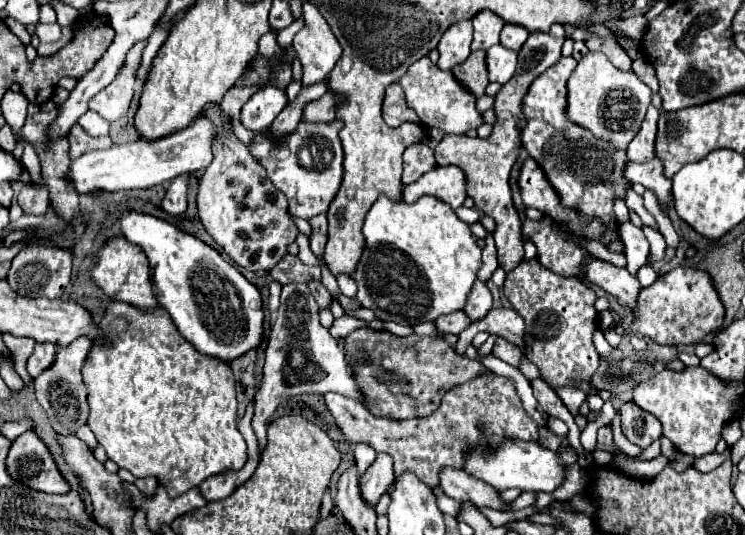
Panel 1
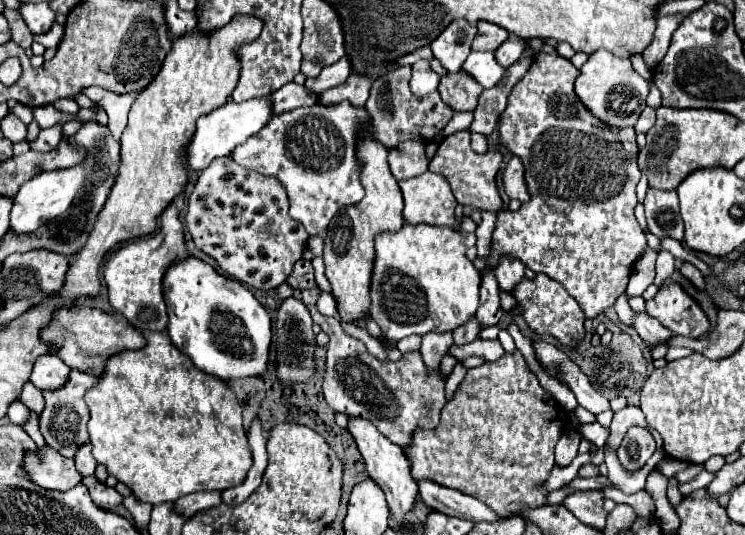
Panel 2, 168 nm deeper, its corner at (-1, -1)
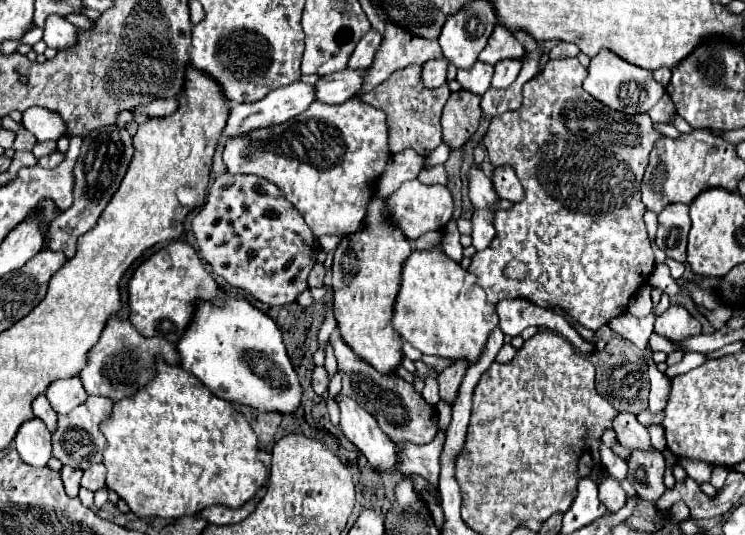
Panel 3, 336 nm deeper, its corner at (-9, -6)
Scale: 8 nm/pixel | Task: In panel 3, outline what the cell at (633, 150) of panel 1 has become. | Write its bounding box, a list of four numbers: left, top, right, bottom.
[649,93,677,123]

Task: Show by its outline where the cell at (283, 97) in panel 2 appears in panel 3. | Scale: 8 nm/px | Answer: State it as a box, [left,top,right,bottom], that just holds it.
[317,71,365,103]

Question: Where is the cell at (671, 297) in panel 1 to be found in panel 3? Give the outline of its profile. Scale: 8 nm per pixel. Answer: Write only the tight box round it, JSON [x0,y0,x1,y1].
[655,305,701,343]

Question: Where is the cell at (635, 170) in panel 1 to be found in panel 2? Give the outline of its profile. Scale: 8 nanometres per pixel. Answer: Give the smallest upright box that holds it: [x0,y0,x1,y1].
[645,190,683,240]

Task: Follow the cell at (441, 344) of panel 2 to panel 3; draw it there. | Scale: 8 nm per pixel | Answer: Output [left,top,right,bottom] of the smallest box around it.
[415,361,439,407]

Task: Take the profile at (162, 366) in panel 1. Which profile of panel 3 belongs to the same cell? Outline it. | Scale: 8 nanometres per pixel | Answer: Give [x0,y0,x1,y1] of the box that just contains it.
[101,357,267,519]

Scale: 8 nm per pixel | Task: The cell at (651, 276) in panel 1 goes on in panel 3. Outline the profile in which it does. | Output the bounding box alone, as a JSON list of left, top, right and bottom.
[609,311,655,361]

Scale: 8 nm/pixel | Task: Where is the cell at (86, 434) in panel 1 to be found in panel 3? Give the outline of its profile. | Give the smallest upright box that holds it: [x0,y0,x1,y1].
[81,463,105,493]

